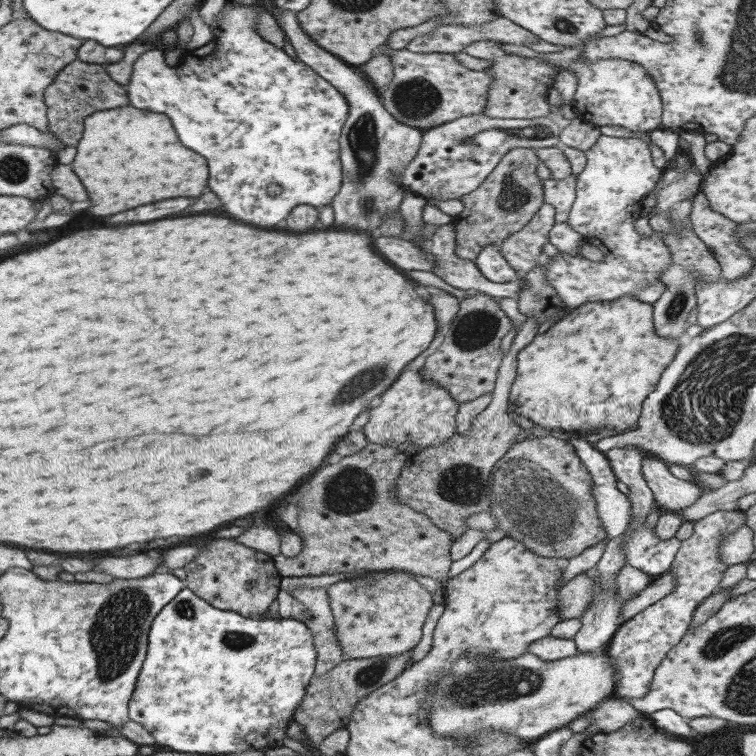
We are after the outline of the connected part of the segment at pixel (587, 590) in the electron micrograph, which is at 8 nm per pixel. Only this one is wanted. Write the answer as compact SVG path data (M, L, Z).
M591 570L590 573L586 571L573 576L557 591L557 614L561 621L579 618L587 608L587 603L592 601L593 572Z

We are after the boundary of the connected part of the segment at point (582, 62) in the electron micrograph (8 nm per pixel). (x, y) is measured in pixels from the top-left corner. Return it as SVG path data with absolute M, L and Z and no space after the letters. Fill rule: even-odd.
M579 56L567 66L577 78L577 86L571 100L575 117L596 127L621 126L631 132L649 133L660 128L662 102L653 79L639 64L619 58L587 61Z

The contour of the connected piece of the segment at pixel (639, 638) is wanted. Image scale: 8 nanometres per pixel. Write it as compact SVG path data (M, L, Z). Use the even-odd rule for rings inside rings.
M719 510L693 521L693 533L686 540L681 540L668 571L675 577L675 588L633 618L621 622L611 637L607 654L615 670L615 695L628 699L645 696L655 667L665 658L666 652L681 640L692 620L692 612L703 599L718 590L721 575L727 569L719 560L721 537L734 532L744 523L745 514L741 510Z

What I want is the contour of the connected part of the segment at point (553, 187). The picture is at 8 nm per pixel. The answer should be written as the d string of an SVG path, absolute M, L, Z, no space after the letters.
M571 174L561 180L539 180L543 187L543 202L553 207L555 223L567 220L575 198L575 180L576 176Z

